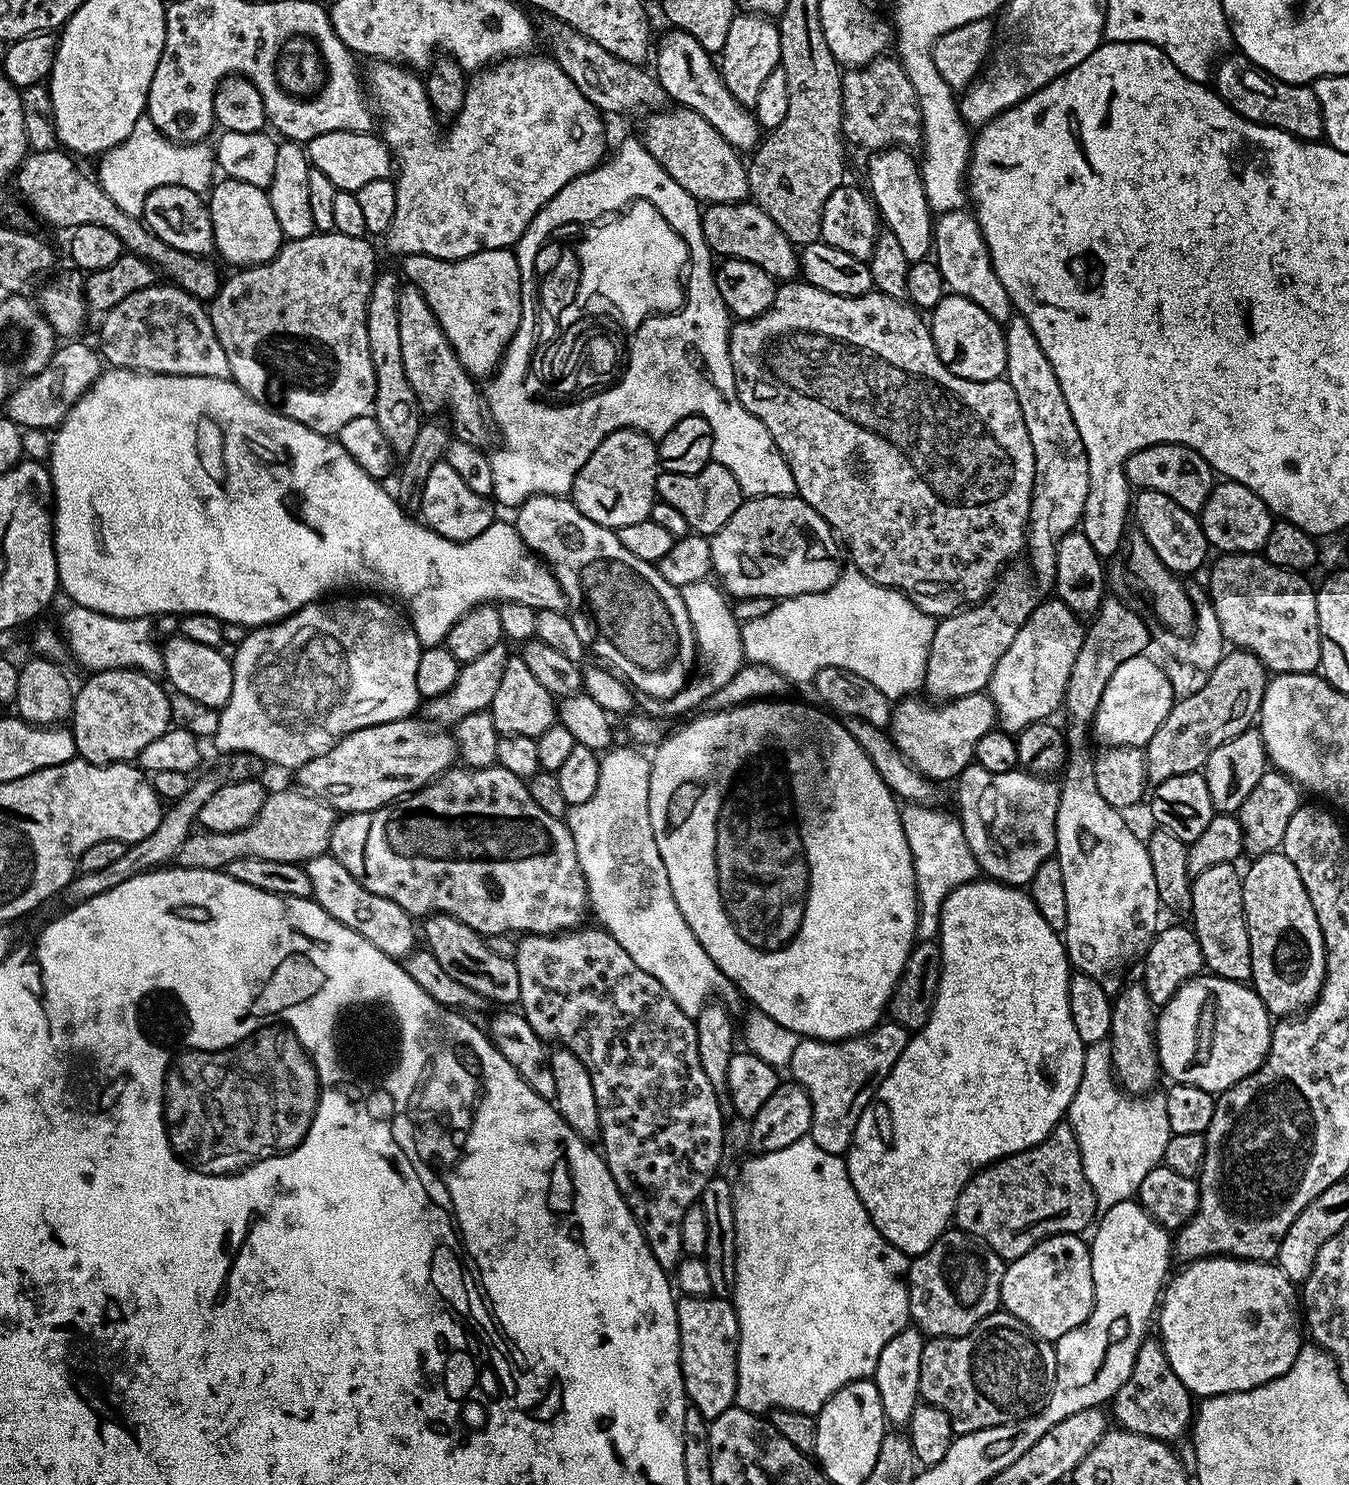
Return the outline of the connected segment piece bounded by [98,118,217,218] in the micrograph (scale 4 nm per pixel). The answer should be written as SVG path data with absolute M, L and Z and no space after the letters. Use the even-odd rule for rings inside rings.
M147 118L140 119L130 130L130 138L118 142L109 152L99 157L100 189L110 194L110 199L118 210L130 216L143 217L146 198L155 188L162 186L182 186L186 190L207 193L214 183L212 172L217 171L216 158L207 143L176 144L168 140Z

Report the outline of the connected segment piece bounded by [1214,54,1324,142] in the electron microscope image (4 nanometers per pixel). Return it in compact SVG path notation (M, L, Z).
M1232 54L1225 55L1214 68L1214 91L1242 118L1289 132L1300 140L1319 141L1324 135L1322 110L1311 86L1273 80L1255 66L1245 66Z

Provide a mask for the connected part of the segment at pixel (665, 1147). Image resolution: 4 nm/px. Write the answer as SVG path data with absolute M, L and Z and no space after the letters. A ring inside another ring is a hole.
M581 926L575 930L558 932L551 936L524 934L519 937L520 945L516 948L514 959L520 983L518 1008L524 1011L525 1017L515 1016L512 1010L498 1011L500 1013L493 1018L490 1030L488 1029L488 1036L492 1044L502 1054L502 1058L506 1058L506 1062L510 1062L510 1066L514 1066L514 1070L518 1070L518 1074L526 1082L526 1086L530 1086L530 1090L534 1090L534 1094L547 1100L555 1101L556 1098L554 1070L550 1070L548 1061L550 1052L547 1047L544 1049L540 1036L544 1040L553 1040L551 1042L553 1045L570 1049L580 1059L582 1066L586 1066L586 1070L590 1074L590 1082L594 1082L594 1098L598 1102L600 1140L602 1145L604 1144L604 1148L602 1147L604 1161L607 1162L610 1174L614 1178L626 1206L630 1206L630 1210L650 1246L650 1254L654 1254L658 1266L662 1266L665 1272L672 1274L675 1273L680 1261L685 1257L682 1246L682 1218L685 1216L686 1210L699 1201L704 1187L717 1175L716 1167L719 1166L720 1155L724 1152L724 1112L720 1109L721 1097L714 1090L714 1086L710 1086L710 1078L706 1078L706 1070L702 1070L702 1061L698 1058L698 1034L696 1033L695 1019L687 1016L678 1008L678 1002L674 1002L674 998L670 998L670 994L666 994L662 982L658 982L658 978L646 974L646 970L642 970L638 966L638 962L634 962L634 958L630 958L630 954L626 954L626 950L622 950L620 943L609 932L605 932L599 926L588 927Z

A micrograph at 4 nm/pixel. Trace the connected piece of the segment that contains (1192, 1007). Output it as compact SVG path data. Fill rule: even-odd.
M1201 974L1188 980L1182 985L1170 998L1170 1002L1163 1005L1159 1009L1156 1018L1156 1053L1160 1059L1160 1067L1163 1075L1169 1081L1178 1084L1189 1084L1190 1086L1198 1086L1202 1090L1219 1094L1226 1091L1228 1088L1233 1088L1242 1078L1246 1078L1250 1074L1254 1074L1262 1066L1262 1062L1268 1057L1270 1050L1270 1042L1272 1041L1272 1025L1274 1023L1273 1017L1270 1015L1267 1006L1262 1002L1262 998L1258 995L1255 988L1249 986L1247 983L1239 980L1227 980L1221 976L1213 976L1211 974Z

